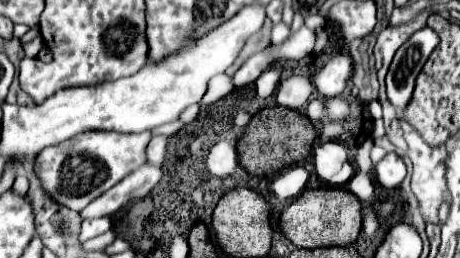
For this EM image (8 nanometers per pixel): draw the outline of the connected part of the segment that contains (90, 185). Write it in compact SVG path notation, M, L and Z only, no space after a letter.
M85 132L83 136L75 136L65 144L57 144L57 148L45 148L45 152L37 156L33 170L41 180L41 188L55 204L69 210L81 210L127 174L145 164L145 146L149 140L149 132Z

